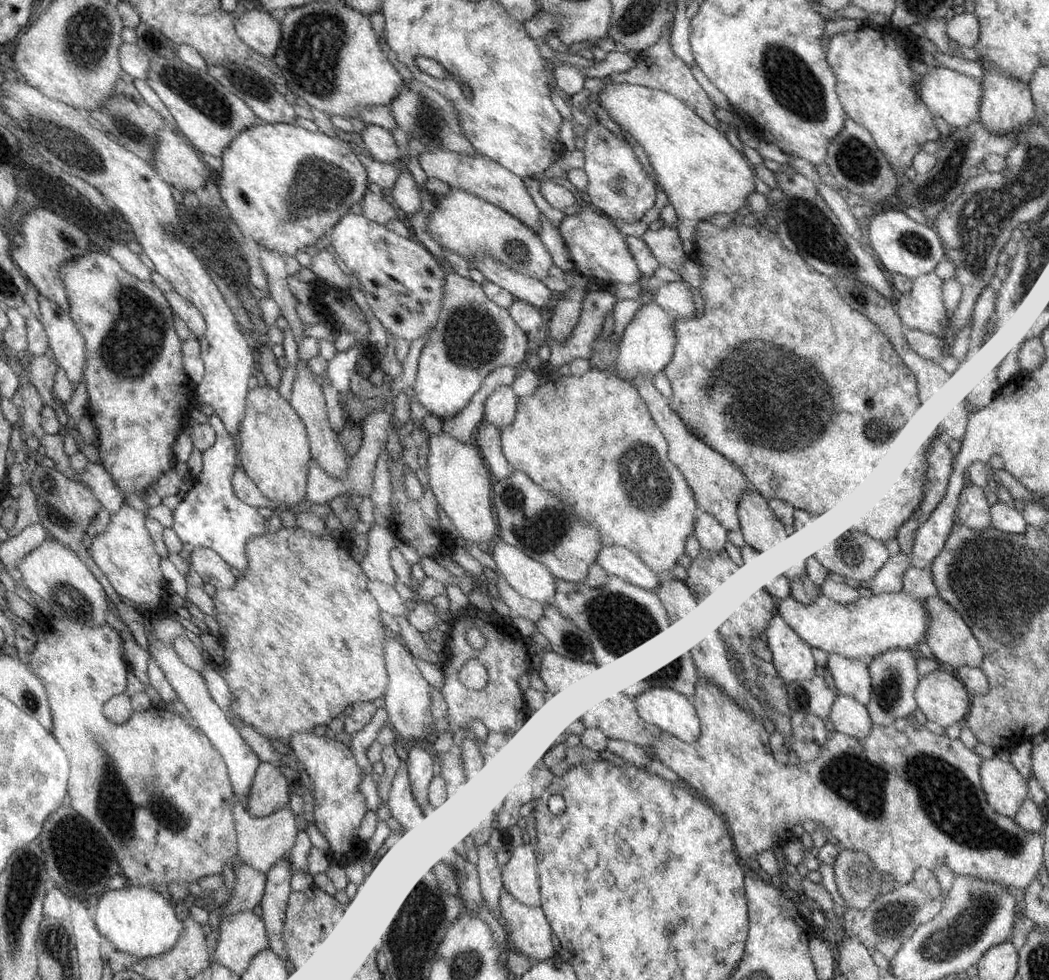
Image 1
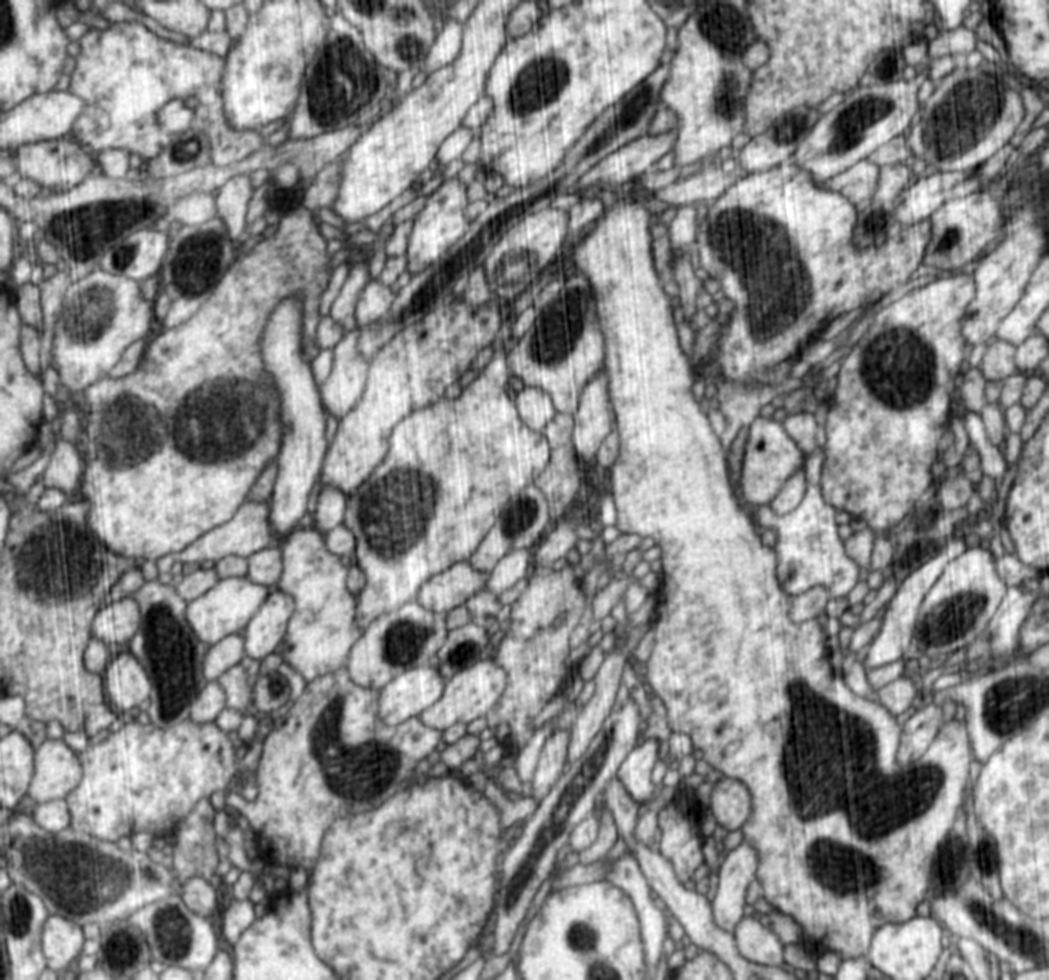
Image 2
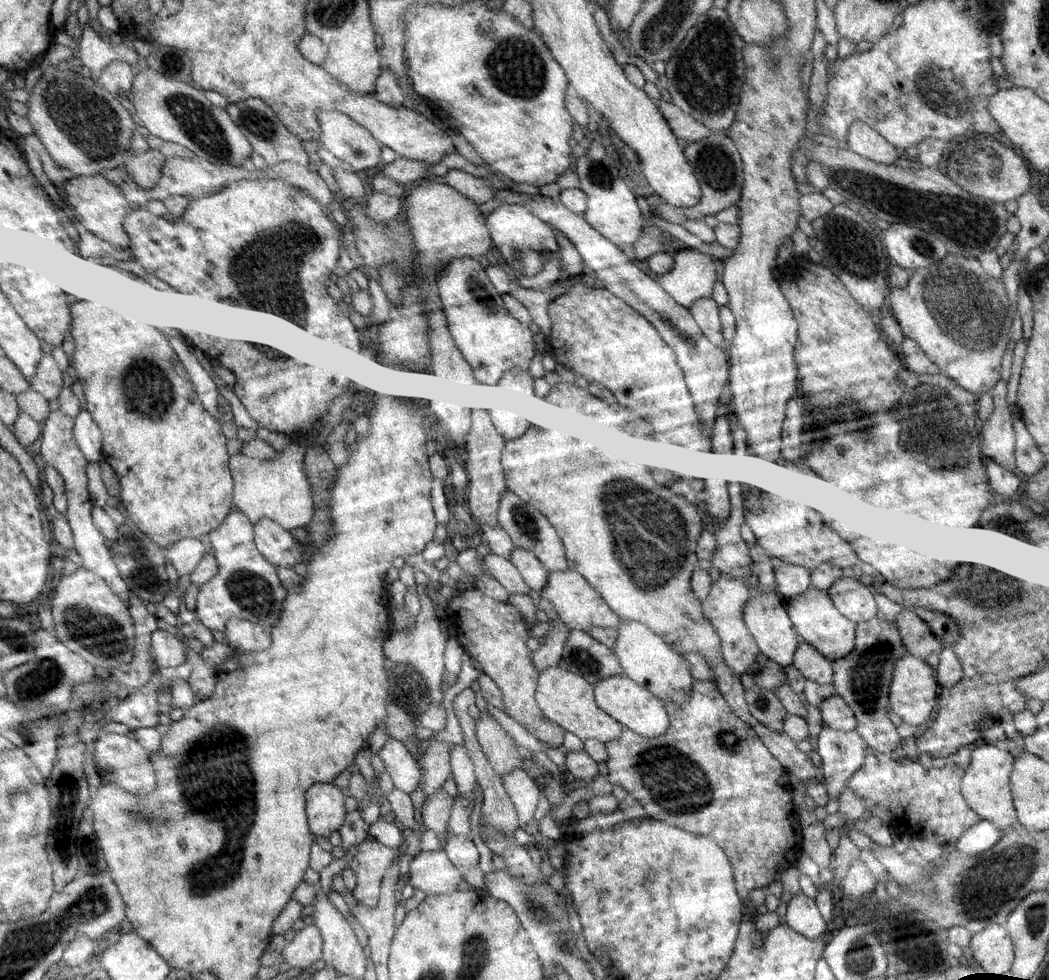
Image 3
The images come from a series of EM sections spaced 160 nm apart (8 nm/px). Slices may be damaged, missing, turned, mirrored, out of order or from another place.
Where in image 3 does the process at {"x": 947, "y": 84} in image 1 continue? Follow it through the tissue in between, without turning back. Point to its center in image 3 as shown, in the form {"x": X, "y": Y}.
{"x": 1040, "y": 131}

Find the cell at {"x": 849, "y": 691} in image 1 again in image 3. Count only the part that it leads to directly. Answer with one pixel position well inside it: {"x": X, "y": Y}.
{"x": 810, "y": 663}

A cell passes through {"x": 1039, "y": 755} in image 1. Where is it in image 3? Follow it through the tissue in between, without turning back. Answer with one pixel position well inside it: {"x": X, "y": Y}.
{"x": 1035, "y": 785}

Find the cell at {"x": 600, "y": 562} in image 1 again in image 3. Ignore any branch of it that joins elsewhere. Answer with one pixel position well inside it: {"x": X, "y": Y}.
{"x": 578, "y": 605}

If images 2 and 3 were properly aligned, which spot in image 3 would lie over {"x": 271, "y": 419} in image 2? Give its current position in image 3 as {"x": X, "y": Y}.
{"x": 781, "y": 408}

